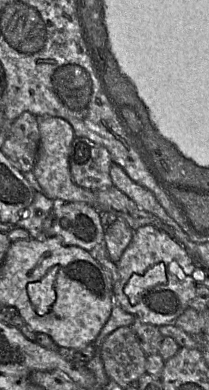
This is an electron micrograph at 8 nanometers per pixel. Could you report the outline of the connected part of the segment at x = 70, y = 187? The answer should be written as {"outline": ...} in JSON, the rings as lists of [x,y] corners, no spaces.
{"outline":[[[45,116],[38,118],[40,142],[36,163],[32,172],[40,184],[42,192],[54,201],[82,202],[97,206],[96,191],[76,185],[70,172],[70,152],[75,133],[71,124],[59,117]]]}

